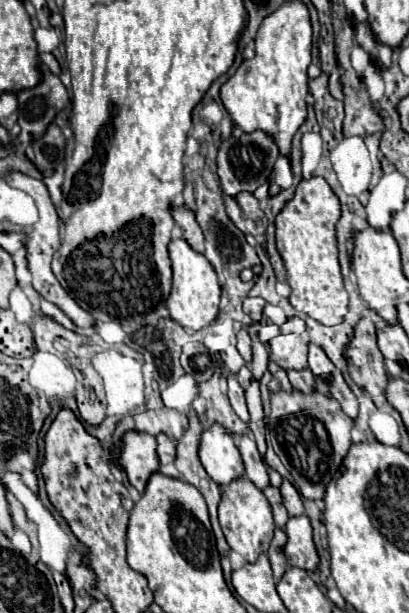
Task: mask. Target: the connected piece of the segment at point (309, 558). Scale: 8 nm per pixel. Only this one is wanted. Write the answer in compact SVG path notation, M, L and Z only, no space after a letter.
M304 515L302 517L290 517L284 531L288 535L288 543L284 547L288 565L300 567L306 571L316 571L320 557L318 557L314 541L312 541L310 519Z

